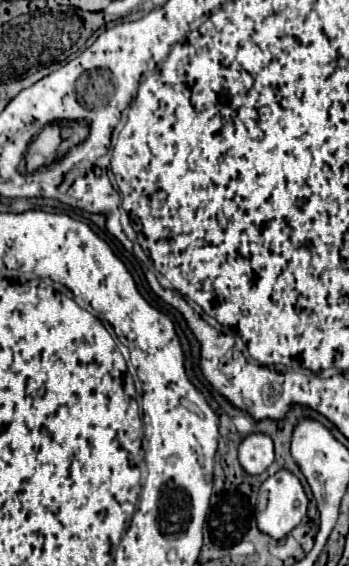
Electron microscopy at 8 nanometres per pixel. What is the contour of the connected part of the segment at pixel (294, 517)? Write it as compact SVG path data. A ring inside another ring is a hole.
M279 470L277 474L269 476L261 484L257 506L255 506L255 520L257 520L257 528L263 534L271 536L273 540L281 540L303 520L305 514L307 514L307 496L303 492L299 478L293 476L289 470Z

